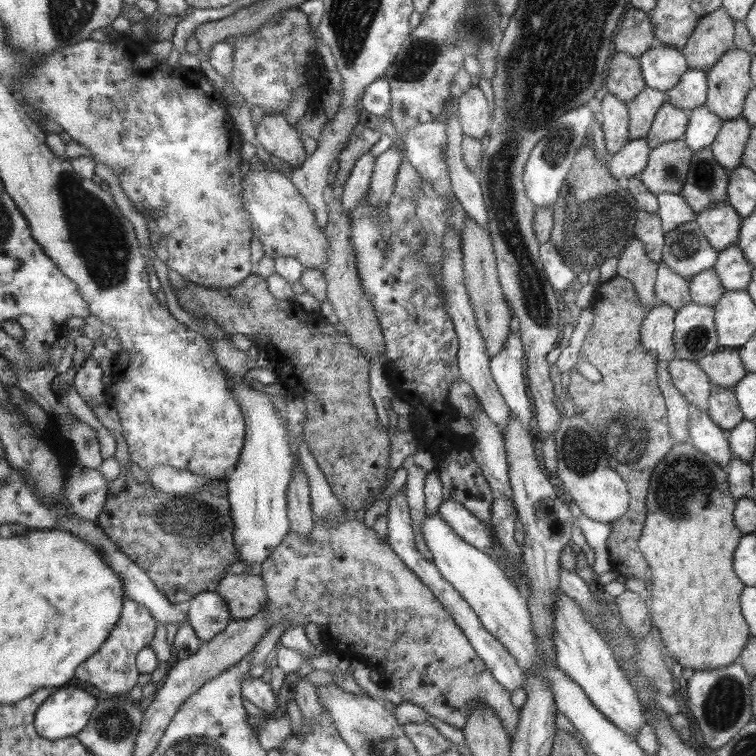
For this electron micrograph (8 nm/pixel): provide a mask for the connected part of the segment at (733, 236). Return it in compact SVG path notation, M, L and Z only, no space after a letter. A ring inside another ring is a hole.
M728 202L705 208L697 214L695 221L704 230L709 244L718 252L726 251L740 240L742 218Z

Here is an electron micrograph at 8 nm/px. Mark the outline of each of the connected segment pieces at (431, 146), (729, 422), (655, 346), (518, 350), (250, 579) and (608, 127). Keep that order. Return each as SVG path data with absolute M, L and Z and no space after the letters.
M434 120L409 128L407 134L405 134L403 145L406 159L414 165L421 178L432 185L434 192L441 193L443 198L451 198L453 188L447 163L447 146L449 145L447 124Z
M713 385L707 412L714 424L727 431L732 431L744 419L744 413L741 411L736 392L733 389L718 385Z
M662 303L648 312L641 328L641 343L653 350L657 359L670 362L676 358L677 348L672 342L674 332L674 309Z
M511 332L505 340L505 346L497 355L491 356L491 374L498 386L500 394L512 412L530 430L530 398L526 394L526 382L524 382L524 360L521 334Z
M246 571L242 574L227 574L217 586L218 593L224 597L232 620L248 619L256 616L268 602L265 581L260 572Z
M605 91L601 95L601 106L603 116L601 128L605 134L606 150L615 155L630 142L627 103Z

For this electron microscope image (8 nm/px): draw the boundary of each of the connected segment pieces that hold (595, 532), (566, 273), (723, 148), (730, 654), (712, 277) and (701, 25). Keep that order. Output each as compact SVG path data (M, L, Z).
M584 514L578 518L578 528L585 534L588 546L594 551L595 562L592 563L597 575L612 570L614 566L609 562L608 537L612 524L595 522Z
M551 241L542 244L541 261L544 262L546 277L556 292L564 293L576 282L576 274L564 263Z
M743 115L741 118L725 121L721 132L714 139L710 149L718 164L721 164L728 172L742 165L751 131L752 125Z
M690 441L684 443L676 443L676 446L669 452L670 456L666 456L666 460L662 460L662 464L658 466L658 470L652 470L652 478L650 478L650 486L646 492L646 520L644 520L644 528L642 528L642 538L640 538L640 550L644 558L648 560L650 568L654 568L654 578L658 578L656 582L656 590L652 590L652 620L656 624L656 628L660 630L660 645L662 640L666 644L666 650L670 656L674 656L674 660L682 666L682 668L692 668L694 671L714 670L730 666L732 663L739 661L742 651L745 650L751 633L746 619L740 610L740 594L744 590L745 583L734 574L732 562L734 562L736 552L741 537L744 535L733 520L733 513L736 510L736 498L729 491L728 473L716 464L709 456L700 452L693 447Z
M714 269L694 276L689 282L691 302L700 305L708 305L716 309L718 301L725 295L725 287L721 283L721 278Z
M723 7L700 18L682 50L689 68L708 72L734 44L734 19Z

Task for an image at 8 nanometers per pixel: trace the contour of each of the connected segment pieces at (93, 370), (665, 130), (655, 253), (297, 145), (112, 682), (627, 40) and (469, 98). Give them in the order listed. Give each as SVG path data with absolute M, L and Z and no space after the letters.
M90 357L77 371L74 378L76 390L90 406L100 406L104 403L105 384L102 383L104 376L102 368L94 357Z
M667 102L657 112L655 121L653 122L652 130L646 139L649 141L651 149L680 140L686 132L686 124L689 124L688 115L680 108L676 108L673 104Z
M639 210L637 212L635 238L645 246L650 260L660 264L665 249L666 233L657 213Z
M265 114L255 128L257 146L262 155L278 156L285 163L284 168L295 171L307 159L304 138L282 114Z
M129 596L123 598L121 618L102 643L100 650L78 667L75 678L86 688L104 692L106 695L130 692L139 681L140 669L137 667L137 655L144 647L150 646L150 640L156 632L156 620L146 605Z
M633 6L627 9L622 28L614 38L615 52L625 52L639 60L655 43L653 23L648 13Z
M473 85L466 92L458 92L458 95L460 95L458 115L463 136L482 140L492 125L488 100L480 87Z

